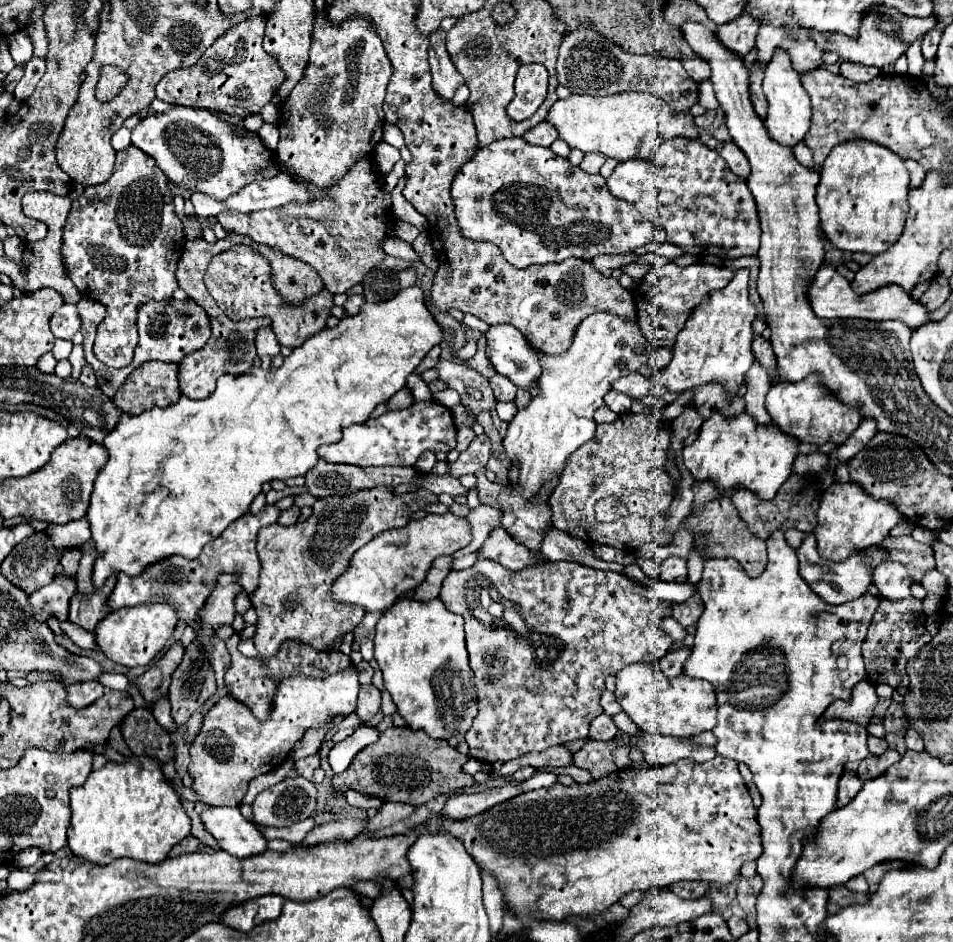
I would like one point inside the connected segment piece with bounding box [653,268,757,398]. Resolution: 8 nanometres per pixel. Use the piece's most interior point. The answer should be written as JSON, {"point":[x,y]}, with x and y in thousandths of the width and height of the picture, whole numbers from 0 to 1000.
{"point":[750,367]}

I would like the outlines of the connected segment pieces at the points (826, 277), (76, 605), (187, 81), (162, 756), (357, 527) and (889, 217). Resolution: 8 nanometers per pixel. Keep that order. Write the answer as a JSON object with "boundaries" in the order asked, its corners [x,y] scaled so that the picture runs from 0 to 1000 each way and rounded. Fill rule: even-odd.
{"boundaries":[[[[872,282],[859,285],[847,312],[849,312],[855,333],[859,338],[906,338],[906,340],[918,340],[918,342],[945,340],[956,350],[966,348],[971,342],[977,340],[977,331],[971,327],[971,323],[966,323],[964,318],[954,314],[954,310],[945,310],[945,306],[941,306],[941,301],[931,301],[929,306],[922,306],[920,310],[910,310],[908,314],[899,314],[893,308],[891,299],[885,293],[880,293],[878,287]]],[[[116,611],[106,624],[98,624],[95,631],[79,628],[72,645],[72,658],[95,671],[114,652],[112,635],[119,622],[121,622],[121,611]]],[[[265,17],[247,25],[244,30],[240,30],[240,34],[236,34],[236,38],[230,38],[213,55],[207,68],[173,79],[173,83],[169,83],[163,93],[165,104],[186,113],[219,115],[251,125],[274,119],[274,115],[289,102],[291,91],[299,83],[289,62],[280,59],[274,49],[276,32],[276,17]]],[[[142,752],[127,766],[129,783],[144,803],[163,803],[169,811],[182,805],[177,777],[165,769],[156,752]]],[[[385,518],[370,522],[370,527],[335,529],[328,535],[328,546],[316,556],[278,558],[270,573],[274,594],[272,622],[263,631],[263,641],[272,654],[265,675],[272,699],[282,701],[291,696],[303,679],[341,692],[349,688],[356,675],[370,671],[383,648],[349,639],[345,633],[349,616],[364,605],[368,590],[391,569],[410,561],[423,561],[438,541],[459,533],[459,527],[452,522],[414,524],[412,518]]],[[[910,149],[878,153],[861,176],[861,191],[855,208],[861,244],[880,265],[912,270],[929,268],[948,246],[952,206],[954,183],[939,161]]]]}

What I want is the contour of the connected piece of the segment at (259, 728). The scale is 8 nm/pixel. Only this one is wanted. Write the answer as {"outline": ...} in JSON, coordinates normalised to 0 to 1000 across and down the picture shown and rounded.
{"outline":[[[373,709],[343,720],[303,718],[291,730],[286,758],[280,766],[270,764],[263,754],[247,741],[234,739],[213,760],[211,775],[198,794],[198,822],[205,826],[203,839],[221,856],[251,856],[261,828],[297,811],[310,788],[316,786],[322,775],[345,771],[352,760],[366,760],[373,756],[375,737],[377,724]]]}

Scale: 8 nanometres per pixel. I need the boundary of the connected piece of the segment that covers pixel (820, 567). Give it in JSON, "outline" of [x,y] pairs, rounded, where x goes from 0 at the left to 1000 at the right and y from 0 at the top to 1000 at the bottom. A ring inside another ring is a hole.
{"outline":[[[847,567],[847,571],[843,573],[843,577],[836,582],[838,588],[838,597],[841,597],[841,611],[847,616],[847,620],[870,641],[885,641],[891,637],[901,635],[903,631],[910,628],[910,622],[916,618],[916,599],[912,592],[908,592],[908,584],[901,584],[899,588],[891,588],[889,594],[885,594],[882,599],[870,597],[864,590],[859,590],[857,584],[857,575],[853,567]]]}

